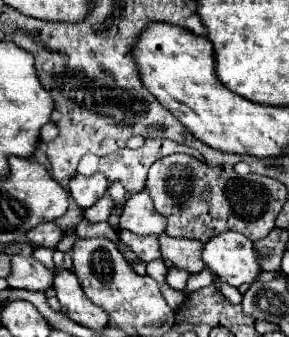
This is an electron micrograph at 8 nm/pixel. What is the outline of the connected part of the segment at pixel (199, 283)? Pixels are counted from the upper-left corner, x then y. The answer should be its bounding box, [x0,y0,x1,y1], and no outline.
[190,268,214,290]

